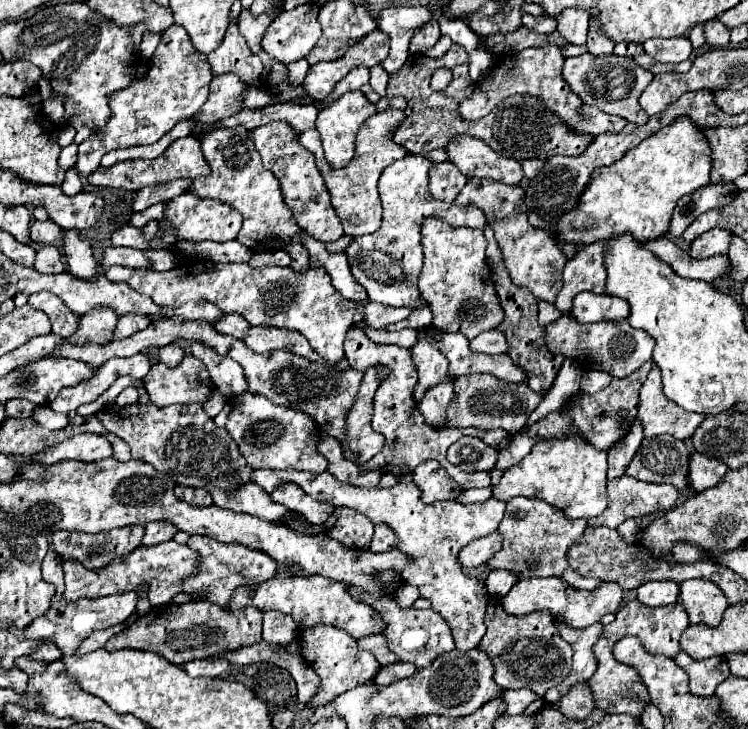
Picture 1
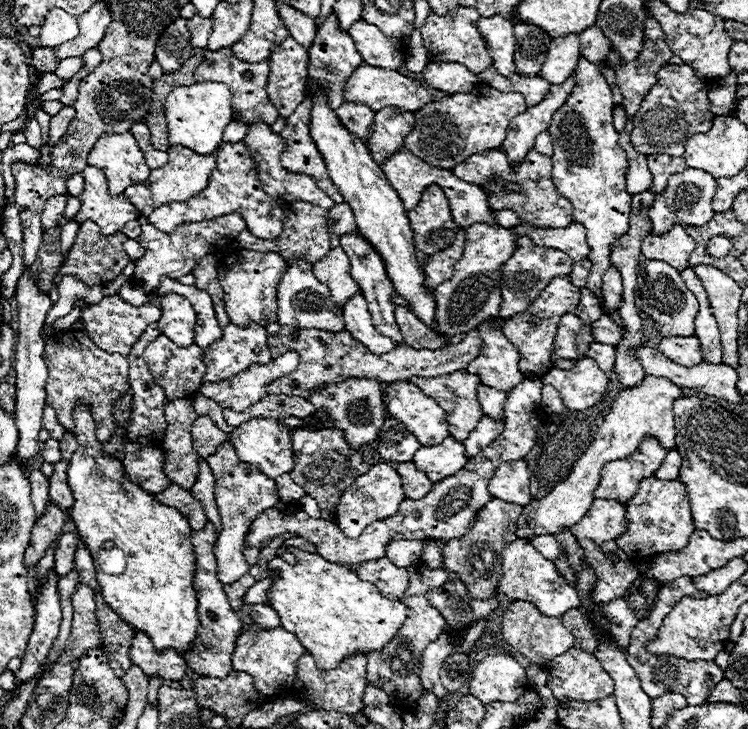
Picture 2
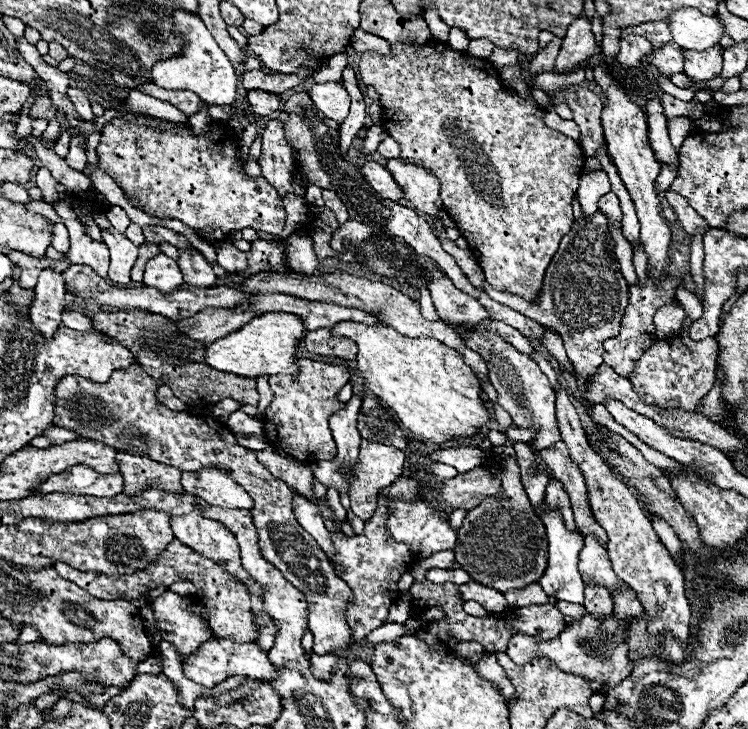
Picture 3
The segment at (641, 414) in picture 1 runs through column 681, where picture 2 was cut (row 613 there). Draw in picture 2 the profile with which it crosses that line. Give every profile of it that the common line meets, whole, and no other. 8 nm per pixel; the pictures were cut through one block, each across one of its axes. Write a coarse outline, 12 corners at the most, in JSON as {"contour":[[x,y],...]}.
{"contour":[[424,562],[408,570],[398,636],[368,654],[368,682],[400,704],[422,696],[420,656],[444,632],[426,592],[448,580]]}

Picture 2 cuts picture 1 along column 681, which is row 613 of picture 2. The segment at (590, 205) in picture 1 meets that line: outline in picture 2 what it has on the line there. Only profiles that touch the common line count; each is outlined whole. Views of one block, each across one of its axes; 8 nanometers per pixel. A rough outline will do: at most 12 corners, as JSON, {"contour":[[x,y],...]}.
{"contour":[[74,408],[66,474],[106,604],[158,652],[200,626],[192,528],[102,454]]}

